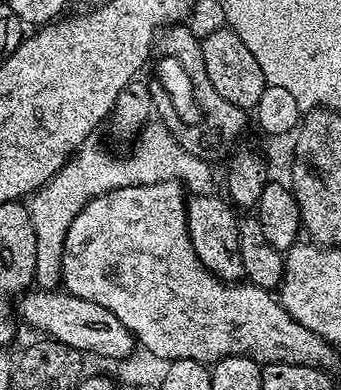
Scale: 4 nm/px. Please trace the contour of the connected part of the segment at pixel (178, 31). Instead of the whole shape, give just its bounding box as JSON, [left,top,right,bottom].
[160,24,248,160]

